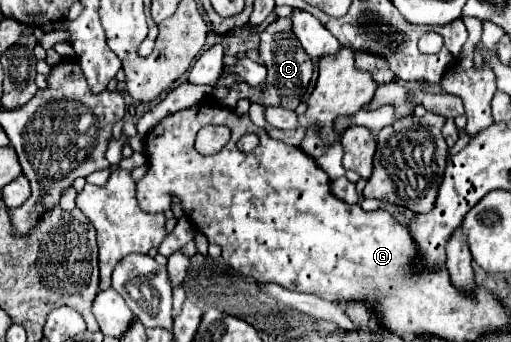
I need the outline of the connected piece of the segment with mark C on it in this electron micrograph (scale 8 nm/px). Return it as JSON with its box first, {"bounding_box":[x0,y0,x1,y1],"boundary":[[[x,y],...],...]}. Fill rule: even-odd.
{"bounding_box":[220,18,312,110],"boundary":[[[276,18],[262,34],[260,34],[260,56],[268,68],[268,78],[260,86],[248,86],[246,82],[236,82],[230,86],[228,98],[220,100],[222,106],[228,106],[234,110],[236,102],[240,98],[248,98],[252,102],[264,104],[264,106],[282,106],[282,108],[298,108],[302,102],[302,96],[308,88],[308,82],[312,78],[312,60],[310,56],[298,46],[298,38],[292,34],[292,22],[290,18]]]}

